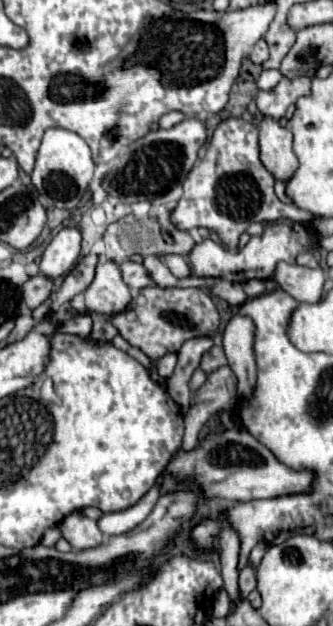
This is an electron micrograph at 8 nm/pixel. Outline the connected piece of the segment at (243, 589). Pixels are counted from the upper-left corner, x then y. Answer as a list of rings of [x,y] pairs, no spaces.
[[[244,566],[244,568],[240,570],[240,578],[238,578],[240,596],[238,596],[238,600],[232,602],[232,606],[238,604],[238,602],[242,602],[242,600],[246,600],[246,596],[248,596],[254,588],[256,588],[256,570],[250,568],[250,566]]]

